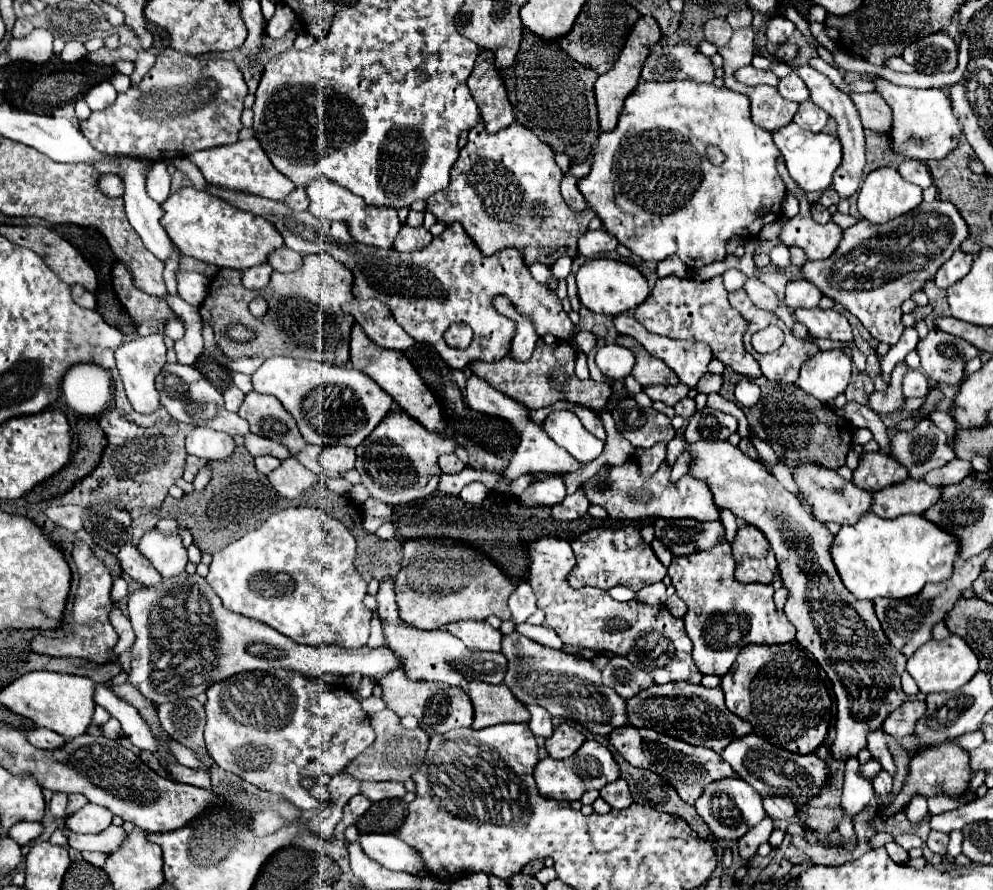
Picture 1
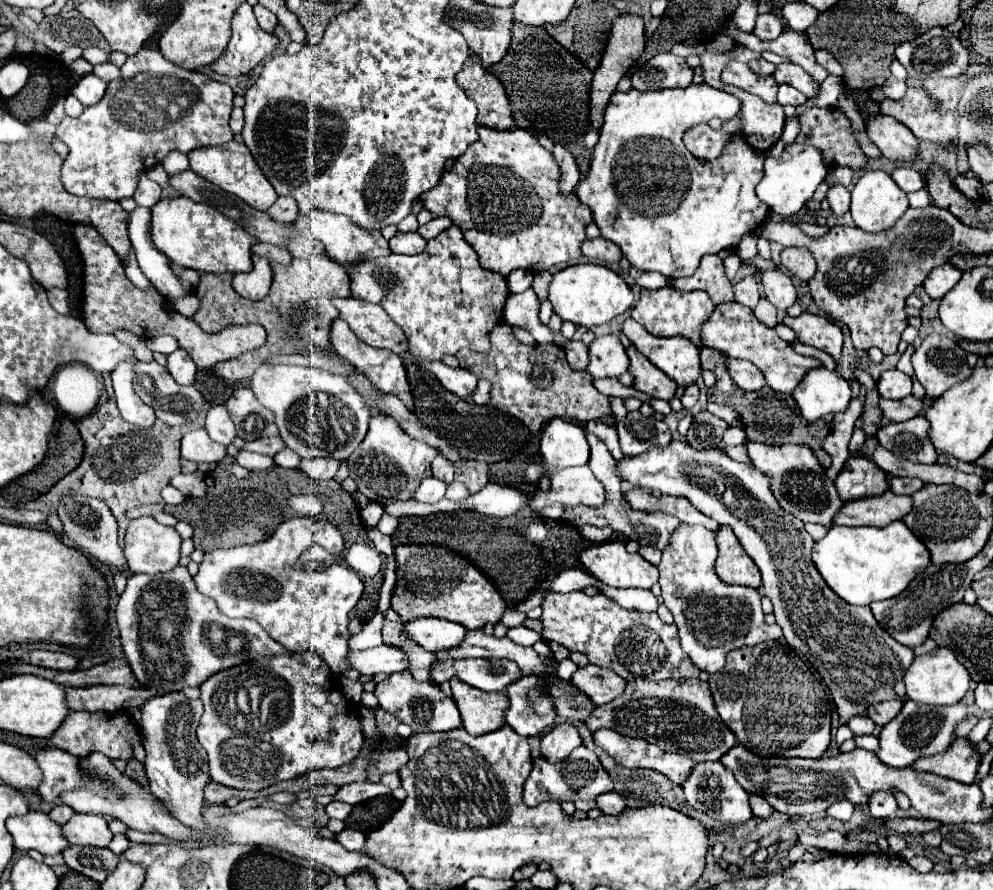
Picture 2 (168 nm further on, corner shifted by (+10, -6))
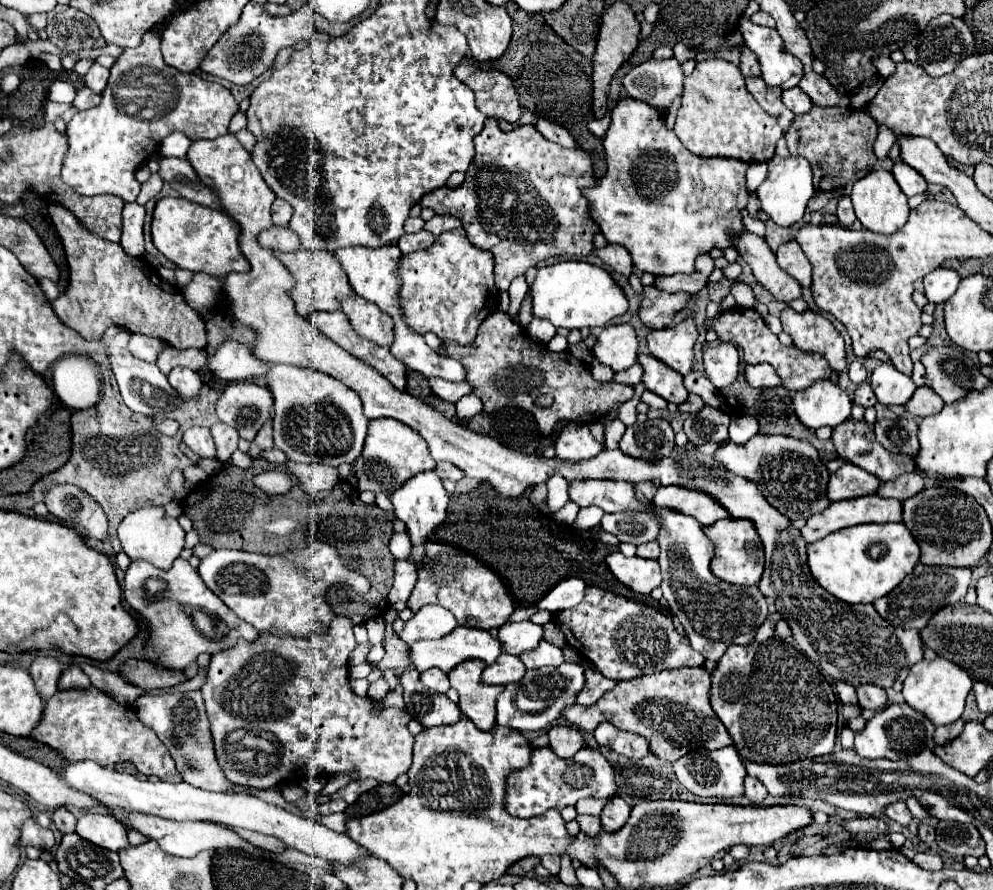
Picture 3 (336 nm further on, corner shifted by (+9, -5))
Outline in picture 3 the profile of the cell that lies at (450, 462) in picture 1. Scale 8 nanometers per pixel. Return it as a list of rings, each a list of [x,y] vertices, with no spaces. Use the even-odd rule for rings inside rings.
[[[447,461],[437,463],[437,469],[435,471],[437,471],[437,475],[441,479],[451,479],[451,481],[459,481],[459,479],[465,477],[465,473],[461,469],[457,469],[453,463],[447,463]]]

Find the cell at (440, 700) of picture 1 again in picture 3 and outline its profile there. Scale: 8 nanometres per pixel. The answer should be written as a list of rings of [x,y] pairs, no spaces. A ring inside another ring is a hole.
[[[409,667],[399,677],[399,681],[405,689],[405,709],[409,709],[409,715],[423,727],[453,725],[459,721],[461,717],[459,707],[447,695],[425,687],[419,681],[417,669]]]

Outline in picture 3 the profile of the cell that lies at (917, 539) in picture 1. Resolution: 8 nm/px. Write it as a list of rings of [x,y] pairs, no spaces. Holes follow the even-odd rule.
[[[869,523],[857,527],[845,527],[841,531],[833,531],[829,537],[813,541],[807,545],[807,565],[811,569],[813,579],[833,597],[845,603],[871,603],[891,589],[895,589],[905,575],[913,571],[919,563],[919,545],[913,541],[913,535],[907,531],[903,523]]]

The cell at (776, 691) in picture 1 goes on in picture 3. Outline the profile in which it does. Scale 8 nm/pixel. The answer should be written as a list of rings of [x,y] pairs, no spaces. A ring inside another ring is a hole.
[[[777,637],[765,643],[733,645],[717,663],[711,681],[711,707],[743,759],[781,765],[833,751],[837,697],[823,673],[793,645]]]

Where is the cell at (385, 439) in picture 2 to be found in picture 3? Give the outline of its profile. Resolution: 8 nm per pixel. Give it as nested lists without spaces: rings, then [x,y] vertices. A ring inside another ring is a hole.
[[[379,418],[369,422],[363,453],[355,461],[355,471],[361,491],[369,489],[373,493],[383,491],[389,495],[393,489],[397,489],[397,485],[403,485],[403,481],[407,481],[409,477],[431,469],[435,469],[435,461],[429,455],[429,449],[417,431],[391,418]]]

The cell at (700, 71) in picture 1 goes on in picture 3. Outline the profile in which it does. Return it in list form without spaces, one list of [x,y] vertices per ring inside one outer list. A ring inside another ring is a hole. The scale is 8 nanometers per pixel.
[[[649,59],[633,67],[625,79],[623,87],[629,97],[645,101],[659,115],[667,115],[675,97],[681,95],[683,71],[677,59]]]

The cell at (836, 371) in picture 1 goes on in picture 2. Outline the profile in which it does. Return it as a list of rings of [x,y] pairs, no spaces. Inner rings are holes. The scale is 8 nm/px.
[[[820,366],[806,372],[792,396],[798,402],[804,418],[814,422],[830,412],[842,412],[848,406],[850,384],[836,370]]]

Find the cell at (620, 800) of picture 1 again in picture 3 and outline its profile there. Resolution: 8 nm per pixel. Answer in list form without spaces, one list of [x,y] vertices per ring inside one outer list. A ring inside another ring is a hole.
[[[615,795],[615,797],[605,805],[605,809],[603,809],[603,813],[601,813],[603,831],[605,831],[605,833],[615,833],[615,831],[619,831],[619,829],[627,823],[629,813],[631,813],[631,807],[629,807],[621,797]]]

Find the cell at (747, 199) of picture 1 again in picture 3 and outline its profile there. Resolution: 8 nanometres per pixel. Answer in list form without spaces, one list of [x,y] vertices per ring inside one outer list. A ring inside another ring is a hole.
[[[631,97],[621,99],[613,109],[613,123],[603,139],[607,155],[607,173],[599,179],[597,187],[583,189],[589,201],[589,215],[599,225],[601,233],[609,243],[623,245],[639,271],[651,275],[675,275],[693,273],[695,257],[699,253],[709,253],[711,247],[725,249],[731,245],[729,229],[743,229],[741,209],[747,207],[747,187],[745,171],[749,165],[741,161],[717,159],[717,157],[697,157],[683,147],[675,137],[675,131],[665,127],[665,119],[657,117],[649,105],[643,101],[633,101]]]

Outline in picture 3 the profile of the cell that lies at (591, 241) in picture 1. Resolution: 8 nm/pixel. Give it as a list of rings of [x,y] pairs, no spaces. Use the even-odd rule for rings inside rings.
[[[607,245],[605,249],[599,249],[595,251],[599,255],[599,259],[609,265],[613,271],[629,277],[631,271],[633,271],[633,261],[631,261],[631,255],[629,251],[625,251],[621,245]]]

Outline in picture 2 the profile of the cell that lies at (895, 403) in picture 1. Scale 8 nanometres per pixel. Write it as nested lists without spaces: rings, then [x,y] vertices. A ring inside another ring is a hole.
[[[908,396],[904,400],[884,400],[880,398],[878,402],[882,416],[890,422],[904,422],[910,420],[912,416],[918,416],[922,410],[922,400],[916,400],[914,396]]]

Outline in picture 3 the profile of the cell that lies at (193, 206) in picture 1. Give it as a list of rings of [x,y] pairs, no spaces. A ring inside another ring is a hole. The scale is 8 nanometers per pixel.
[[[165,197],[155,205],[151,233],[153,245],[179,269],[193,273],[203,271],[213,277],[225,277],[233,271],[249,271],[249,263],[239,249],[241,227],[225,211],[203,207],[183,197]]]

